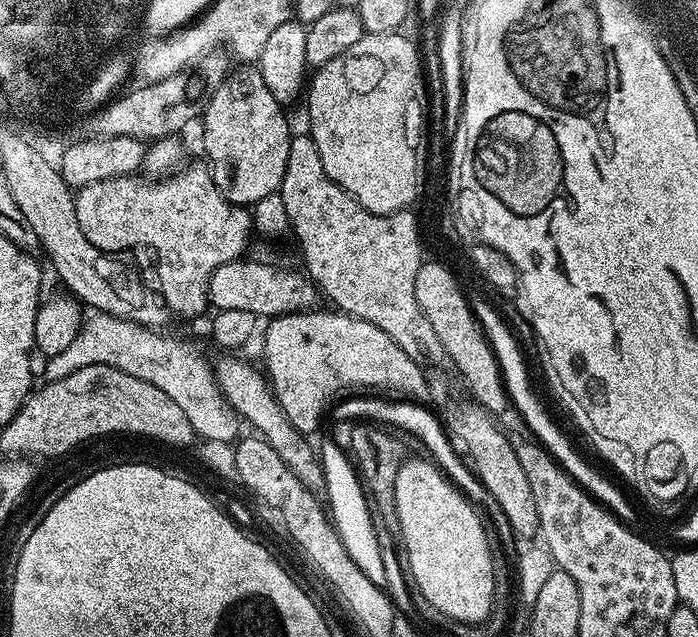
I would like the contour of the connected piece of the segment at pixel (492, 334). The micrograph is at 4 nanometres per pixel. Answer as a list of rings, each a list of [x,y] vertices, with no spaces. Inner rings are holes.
[[[484,300],[471,301],[472,311],[476,313],[477,320],[480,321],[481,328],[484,329],[492,348],[496,352],[496,358],[500,361],[500,370],[504,374],[504,381],[507,384],[508,394],[514,408],[524,415],[526,423],[532,427],[532,432],[537,436],[539,443],[550,453],[553,460],[584,489],[585,492],[591,494],[595,499],[603,502],[605,505],[612,506],[616,500],[616,492],[572,449],[572,444],[566,437],[560,433],[560,428],[544,413],[542,405],[536,401],[536,396],[532,393],[532,388],[528,385],[528,372],[524,369],[524,360],[520,357],[520,348],[516,345],[516,340],[512,337],[512,332],[506,325],[500,321],[500,316],[487,304]]]

